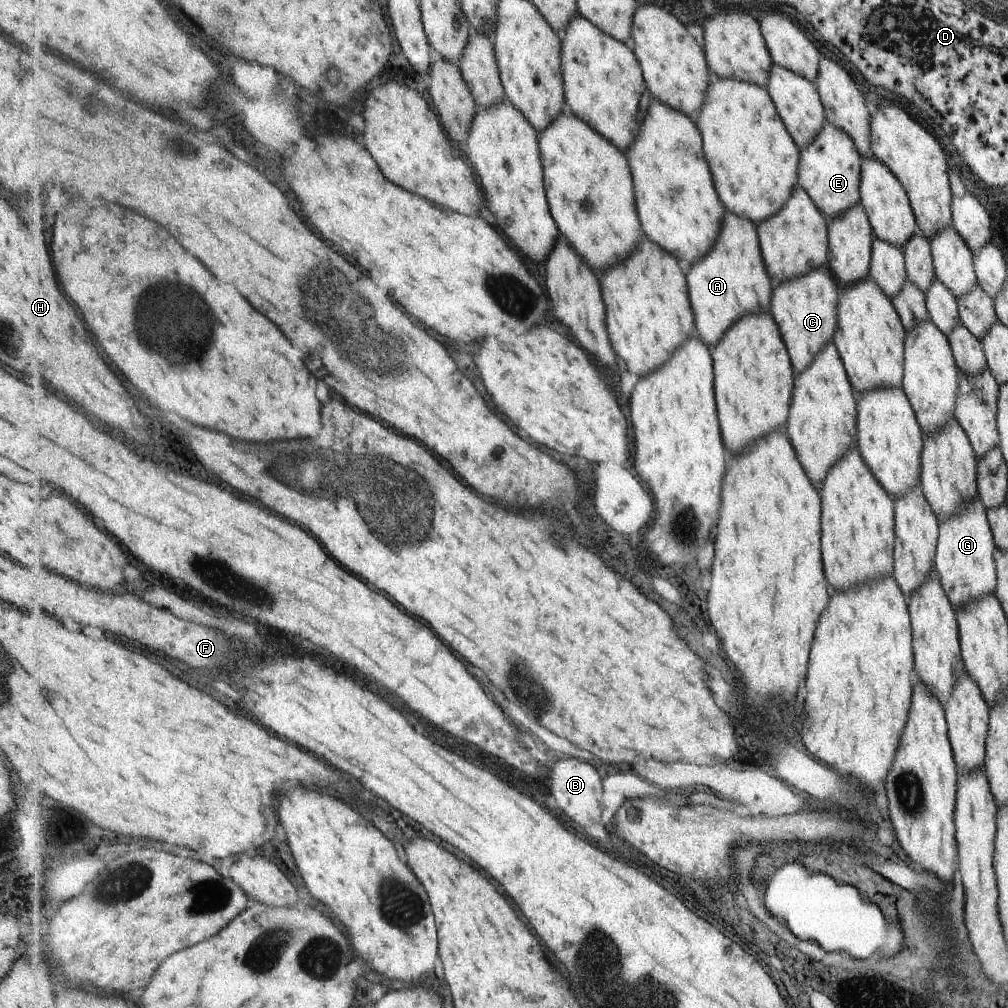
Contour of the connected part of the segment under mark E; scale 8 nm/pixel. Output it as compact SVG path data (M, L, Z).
M827 121L819 136L807 148L801 150L799 185L807 190L807 194L818 205L823 216L826 216L829 221L835 220L837 216L843 216L845 212L861 204L863 158L855 146L855 141L847 132L843 132L842 128Z

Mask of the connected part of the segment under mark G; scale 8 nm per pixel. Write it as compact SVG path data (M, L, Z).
M978 498L971 500L963 512L957 512L951 520L943 520L939 524L934 572L955 612L967 604L975 604L975 600L983 600L983 596L995 594L998 582L997 570L993 570L993 550L996 546L985 514L986 508Z

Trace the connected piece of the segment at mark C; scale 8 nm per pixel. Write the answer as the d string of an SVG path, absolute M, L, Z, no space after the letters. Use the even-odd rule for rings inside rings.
M828 267L818 268L808 275L774 287L771 314L779 325L794 368L798 372L809 368L819 352L823 352L827 344L834 342L835 332L838 331L841 287Z

